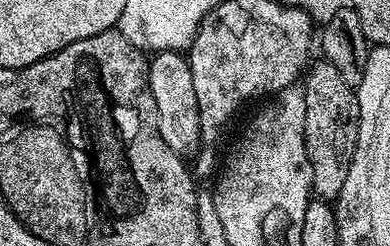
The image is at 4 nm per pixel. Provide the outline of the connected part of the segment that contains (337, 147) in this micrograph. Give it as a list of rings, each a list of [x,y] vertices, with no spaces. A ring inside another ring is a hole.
[[[319,61],[310,71],[304,86],[304,141],[308,161],[312,165],[311,192],[319,200],[334,201],[344,186],[349,163],[354,156],[358,136],[358,109],[355,92],[333,67]]]

